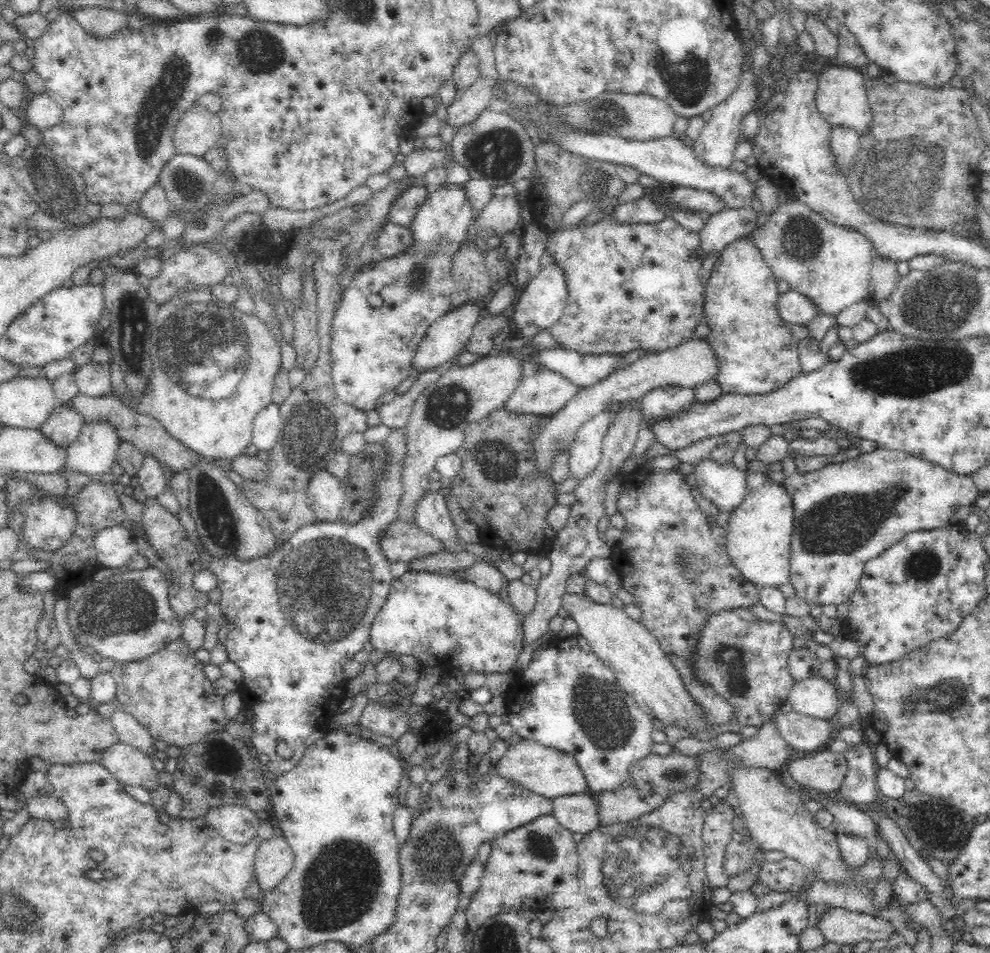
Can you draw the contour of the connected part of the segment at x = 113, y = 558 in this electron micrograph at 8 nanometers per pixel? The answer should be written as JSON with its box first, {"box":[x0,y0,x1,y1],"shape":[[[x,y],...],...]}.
{"box":[94,524,137,569],"shape":[[[128,524],[112,525],[96,532],[94,548],[102,568],[123,569],[137,551],[137,540]]]}

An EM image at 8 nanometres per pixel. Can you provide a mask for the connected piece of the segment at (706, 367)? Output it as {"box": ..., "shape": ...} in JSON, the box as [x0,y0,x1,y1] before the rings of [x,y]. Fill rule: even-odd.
{"box":[530,338,717,475],"shape":[[[700,338],[688,340],[676,348],[662,352],[648,353],[639,360],[612,372],[606,379],[596,385],[580,390],[558,412],[548,415],[548,420],[540,422],[536,430],[530,432],[531,446],[535,455],[534,469],[538,475],[550,475],[553,463],[558,454],[569,454],[572,444],[576,442],[579,428],[591,418],[601,416],[602,411],[612,403],[622,403],[624,400],[640,400],[641,396],[656,389],[658,386],[676,385],[682,389],[694,389],[717,376],[717,359],[709,343]]]}

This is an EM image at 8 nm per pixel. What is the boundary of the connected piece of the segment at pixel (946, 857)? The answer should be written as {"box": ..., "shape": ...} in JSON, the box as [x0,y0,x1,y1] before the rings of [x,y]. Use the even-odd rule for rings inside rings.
{"box":[876,789,973,866],"shape":[[[915,789],[912,792],[908,790],[900,799],[879,795],[876,800],[884,805],[887,816],[895,821],[920,857],[936,858],[948,866],[960,855],[969,840],[973,820],[944,800],[932,798]]]}

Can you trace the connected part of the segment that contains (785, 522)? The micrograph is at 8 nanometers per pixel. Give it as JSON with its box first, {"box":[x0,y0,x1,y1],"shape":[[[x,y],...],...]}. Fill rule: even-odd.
{"box":[725,471,792,589],"shape":[[[746,471],[746,480],[746,496],[730,514],[725,549],[734,567],[752,585],[758,589],[764,586],[778,588],[791,582],[792,499],[782,485],[770,481],[765,474]]]}

